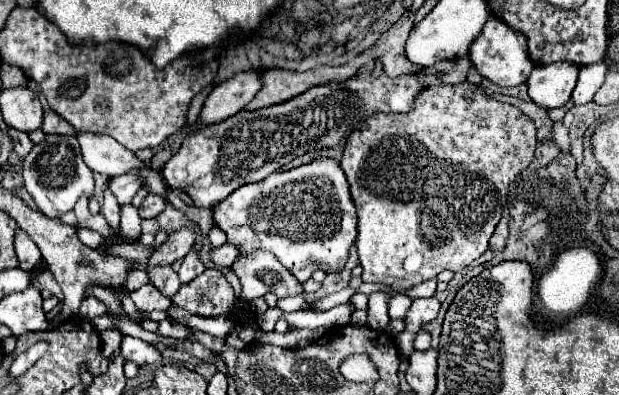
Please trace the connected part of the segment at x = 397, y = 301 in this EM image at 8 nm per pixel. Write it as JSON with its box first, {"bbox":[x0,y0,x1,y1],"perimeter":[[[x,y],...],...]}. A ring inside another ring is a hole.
{"bbox":[387,294,411,318],"perimeter":[[[397,294],[389,300],[387,308],[389,308],[389,318],[405,318],[407,308],[411,306],[411,298],[405,294]]]}

